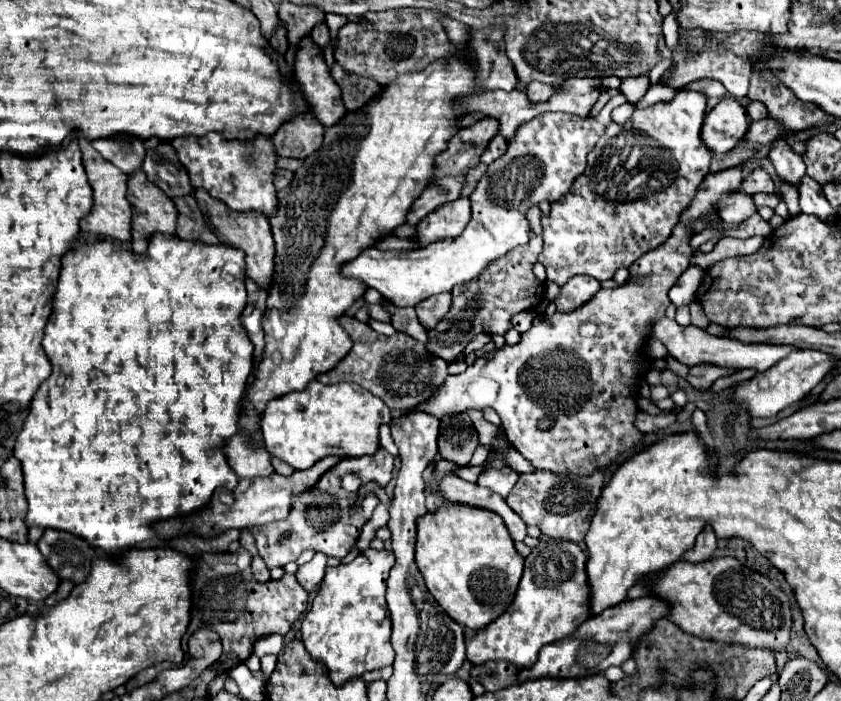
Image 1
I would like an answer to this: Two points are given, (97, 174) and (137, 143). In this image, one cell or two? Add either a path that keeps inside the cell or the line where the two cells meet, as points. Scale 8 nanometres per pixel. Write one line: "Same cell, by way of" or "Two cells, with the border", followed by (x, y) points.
Two cells, with the border (91, 140), (92, 147), (106, 161), (109, 161), (113, 166), (116, 166), (120, 171), (129, 176)

